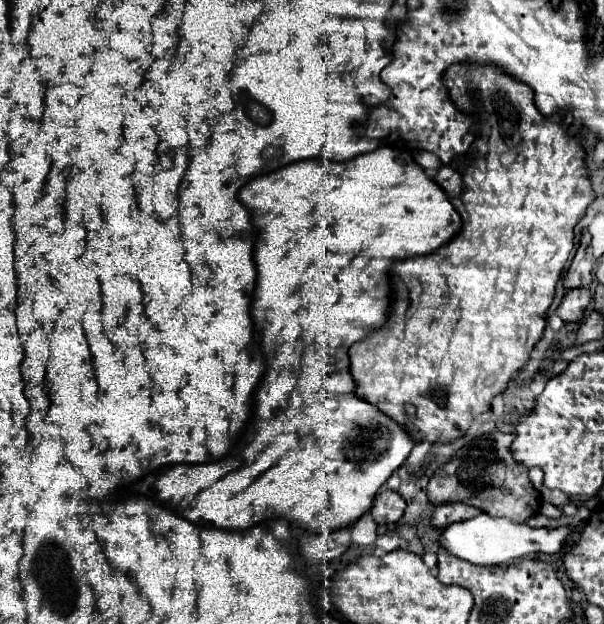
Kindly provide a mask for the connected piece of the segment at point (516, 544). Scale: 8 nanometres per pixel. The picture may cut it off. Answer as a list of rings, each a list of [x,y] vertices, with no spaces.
[[[482,513],[474,519],[448,525],[442,531],[438,545],[444,547],[448,553],[464,561],[470,561],[474,565],[502,565],[524,555],[556,555],[562,551],[570,535],[572,535],[570,525],[562,525],[554,529],[528,527],[526,523],[514,523],[510,519],[498,519],[498,517],[490,517]]]

